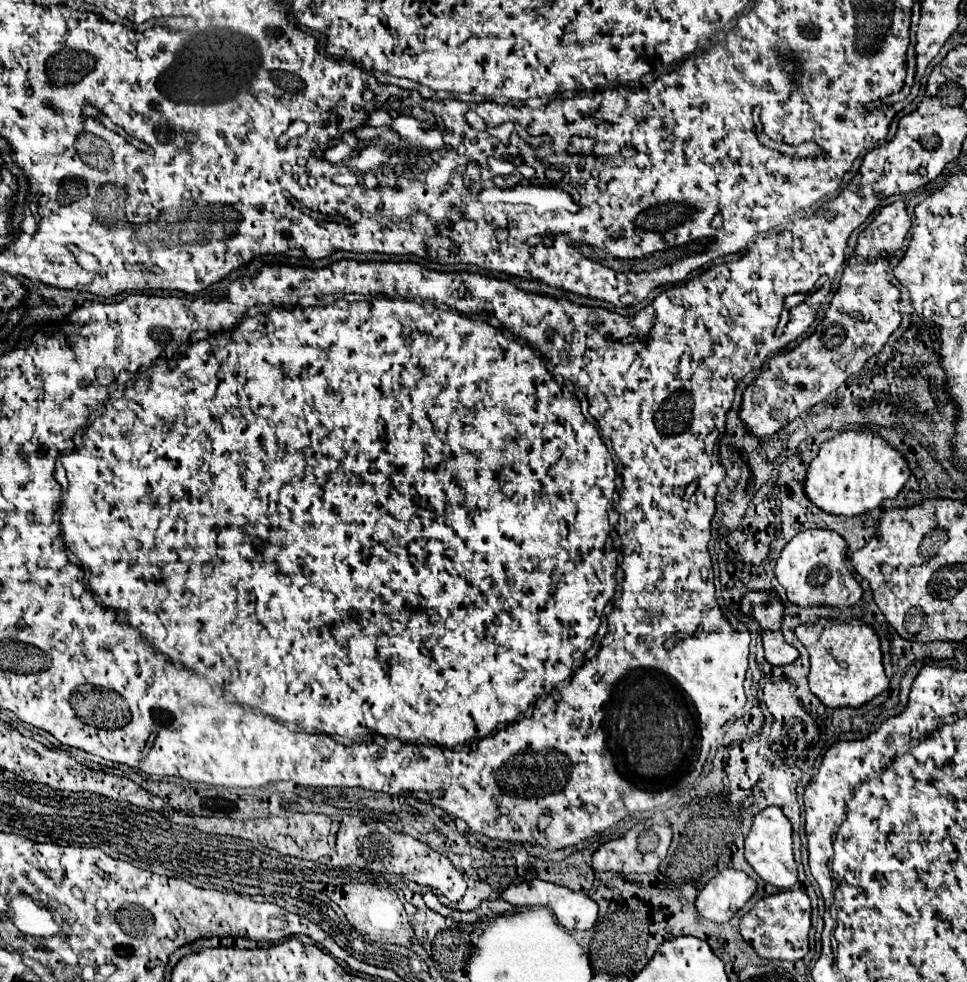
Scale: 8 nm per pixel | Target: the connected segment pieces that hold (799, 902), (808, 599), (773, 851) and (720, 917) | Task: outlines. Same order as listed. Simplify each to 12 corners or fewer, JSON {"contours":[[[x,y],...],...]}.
{"contours":[[[780,891],[740,919],[764,959],[808,953],[810,897]],[[806,529],[774,569],[800,607],[854,605],[844,537]],[[780,807],[754,815],[748,865],[770,885],[796,885],[792,825]],[[724,869],[696,897],[696,909],[726,923],[756,893],[744,871]]]}

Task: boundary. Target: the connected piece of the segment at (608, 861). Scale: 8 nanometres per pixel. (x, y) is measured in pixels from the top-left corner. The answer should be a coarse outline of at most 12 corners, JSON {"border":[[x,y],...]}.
{"border":[[638,823],[594,853],[594,871],[654,873],[672,831]]}

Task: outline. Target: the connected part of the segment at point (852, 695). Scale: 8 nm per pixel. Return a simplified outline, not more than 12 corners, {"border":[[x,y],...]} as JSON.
{"border":[[860,619],[794,633],[810,653],[810,691],[860,707],[888,689],[880,637]]}

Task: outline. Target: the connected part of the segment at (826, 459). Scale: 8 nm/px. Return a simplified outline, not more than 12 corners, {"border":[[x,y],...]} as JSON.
{"border":[[870,429],[820,445],[804,491],[854,517],[896,497],[904,453]]}

